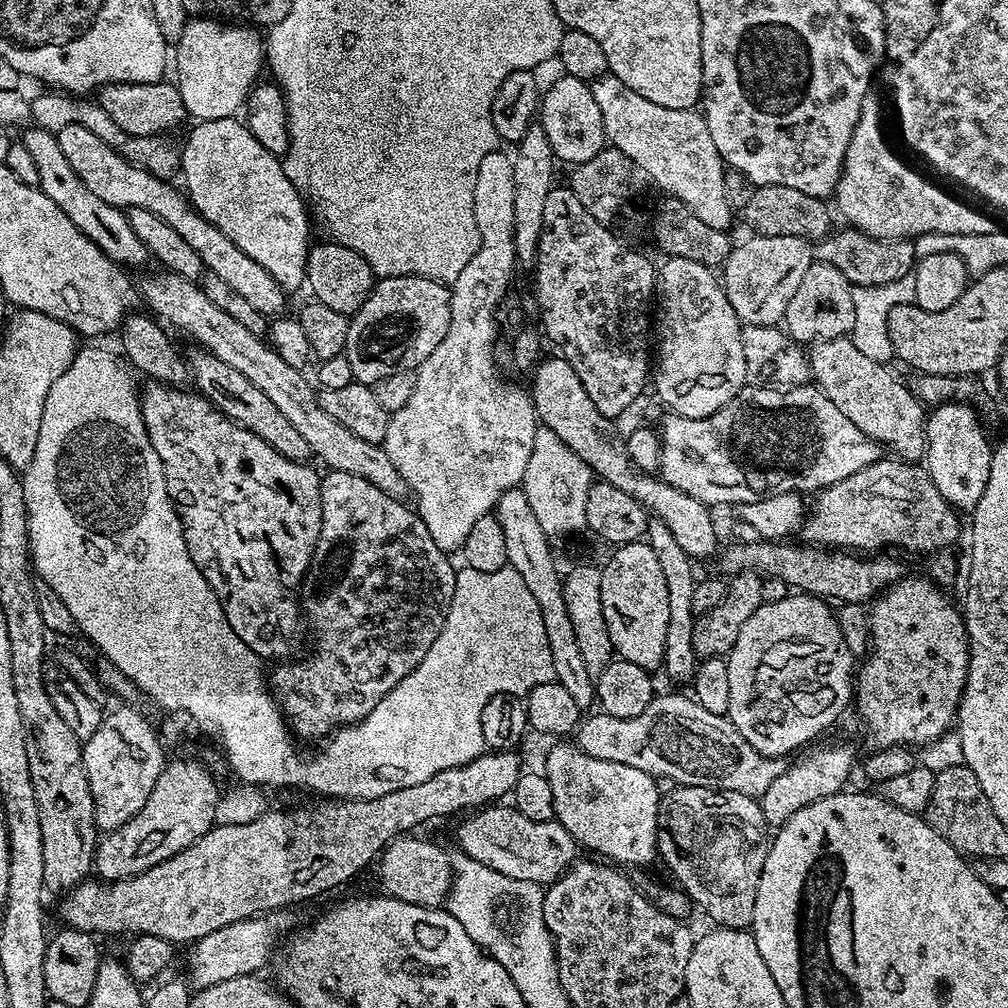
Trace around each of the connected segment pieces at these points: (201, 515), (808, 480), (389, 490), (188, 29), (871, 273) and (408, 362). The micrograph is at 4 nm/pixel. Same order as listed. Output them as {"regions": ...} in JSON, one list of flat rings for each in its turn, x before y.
{"regions":[[[148,382,145,384,145,388,143,385,140,392,140,409,146,426,146,434,164,467,166,490,170,494,176,513,180,516,184,527,186,546,190,550,190,558,194,558,194,566,198,566,198,570,204,575,206,582,214,590,214,594,220,598,220,605,226,614,226,622,230,622,234,634,238,634,238,638,242,638,242,642,246,642,246,646,250,646,250,650,254,650,254,654,260,657,261,661,276,660,275,662,280,662,291,657,288,655,300,644,300,624,302,628,300,605,293,593,299,589,304,575,308,573,308,563,312,561,318,534,322,530,321,473,316,473,311,468,311,463,291,460,278,454,278,450,274,450,274,446,262,442,262,438,258,438,253,432,246,430,241,424,229,420,208,399,195,391,182,392,186,390,177,390,165,383]],[[811,383,783,390,776,386,746,386,737,396,730,398,730,402,726,402,726,406,722,406,706,418,686,418,685,416,668,414,663,417,660,426,661,428,658,428,660,437,659,479,686,494,690,494,690,498,698,498,709,506,715,506,715,504,733,504,733,506,753,504,754,502,762,502,762,498,774,498,774,494,786,494,787,492,812,494,821,488,829,488,834,482,842,482,842,478,850,478,850,474,858,474,858,470,870,466,882,456,880,445,874,443,870,438,866,438,866,434,862,434,862,430,858,430,858,426,854,426,854,422,850,422,850,418,846,418,842,414,842,410,838,410,838,406,834,406,834,402,830,402,830,398,826,398,826,394]],[[156,271,160,272,146,277,138,284,139,295,142,297,143,303,145,300,152,307,150,312,153,317,159,318,165,325,173,324,178,331,193,336,197,340,193,341,199,347,222,358,222,362,226,362,226,366,234,366,234,370,238,370,238,374,246,374,246,378,250,378,250,382,254,382,254,386,258,386,258,390,262,390,262,394,266,394,266,398,270,398,270,402,274,402,274,406,278,406,278,410,282,410,282,415,290,422,290,426,294,426,294,430,298,430,298,434,302,434,302,438,306,438,309,453,313,457,317,456,325,464,325,469,366,478,378,490,397,498,409,495,407,482,402,478,402,474,398,474,398,470,394,470,394,462,390,462,383,446,362,442,362,438,358,438,358,434,350,434,350,430,346,430,346,426,342,426,342,422,330,418,330,414,326,414,326,410,322,410,313,381,311,379,308,381,303,376,305,373,301,369,290,366,290,362,286,362,286,358,279,356,264,336,250,334,250,330,246,330,246,326,242,326,240,322,230,318,230,314,226,314,226,310,218,310,218,306,214,306,214,302,210,302,210,298,206,298,206,294,197,281,182,278,176,272]],[[192,18,185,24,179,40,174,44,175,83,182,94,184,111,193,121,217,120,236,116,245,107,249,92,261,79,260,67,266,64,266,44,261,33,240,22,221,22,216,18]],[[854,227,833,230,822,240,815,241,814,256,826,266,834,266,851,283,858,286,886,286,886,282,898,282,898,278,912,275,918,259,915,243,912,240,879,240,867,236]],[[386,276,377,279,372,285,372,293,362,302,357,312,353,312,348,322,346,346,343,355,350,362,353,381,357,384,375,386,382,378,390,378,390,374,411,372,419,368,438,342,446,338,446,330,450,330,450,298,452,290,449,285,439,284,436,280,421,276]]]}

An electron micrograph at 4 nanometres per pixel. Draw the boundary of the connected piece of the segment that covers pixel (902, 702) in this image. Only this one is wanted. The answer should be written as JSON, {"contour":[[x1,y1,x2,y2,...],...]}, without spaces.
{"contour":[[901,578,887,589,871,605,868,625,872,631,872,643,868,649,868,655,863,657,861,666,854,676,854,704,860,707,860,716,868,723,868,736,872,739,873,749,885,748,886,746,923,746,934,742,943,732,949,731,953,727,956,719,956,711,960,709,960,699,966,686,966,674,968,673,968,635,964,629,964,618,959,607,956,608,948,601,947,591,941,590,931,579,907,580]]}

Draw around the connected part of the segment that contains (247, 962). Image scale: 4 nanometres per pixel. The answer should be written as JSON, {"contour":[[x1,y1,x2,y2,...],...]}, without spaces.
{"contour":[[277,910,268,915,253,916,251,920,222,926,222,930,214,930,214,934,206,934,206,938,196,941,187,949,187,983,199,990,218,986,218,982,227,982,230,978,259,973,259,968,267,966,268,959,279,942,280,931,288,924,288,915,287,911]]}

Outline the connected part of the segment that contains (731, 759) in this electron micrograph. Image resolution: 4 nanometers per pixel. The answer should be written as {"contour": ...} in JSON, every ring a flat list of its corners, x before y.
{"contour":[[653,695,650,706,638,718,614,718,595,714,581,719,574,740,581,752,590,758,618,762,625,770,645,772,648,778,665,776,674,778,680,786,702,786,718,791,734,790,738,794,760,797,778,774,790,766,787,759,763,756,738,734,727,716,710,714,702,710,691,695]]}

